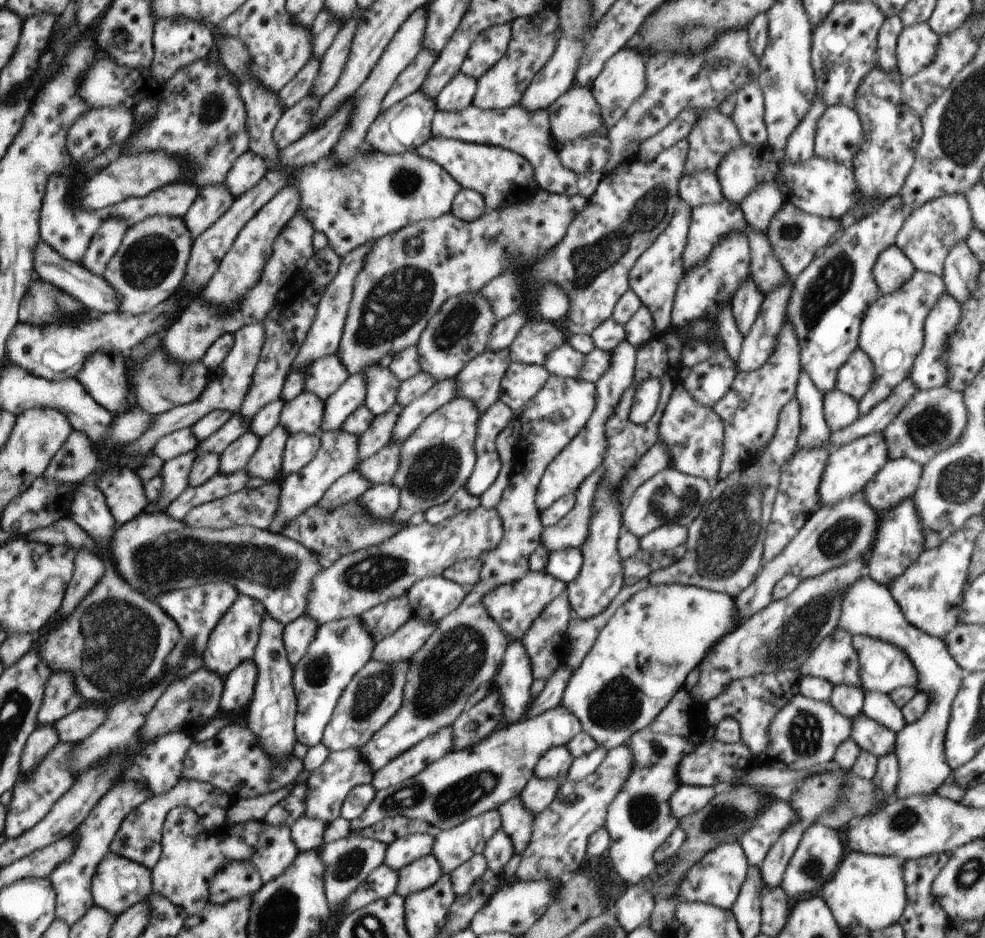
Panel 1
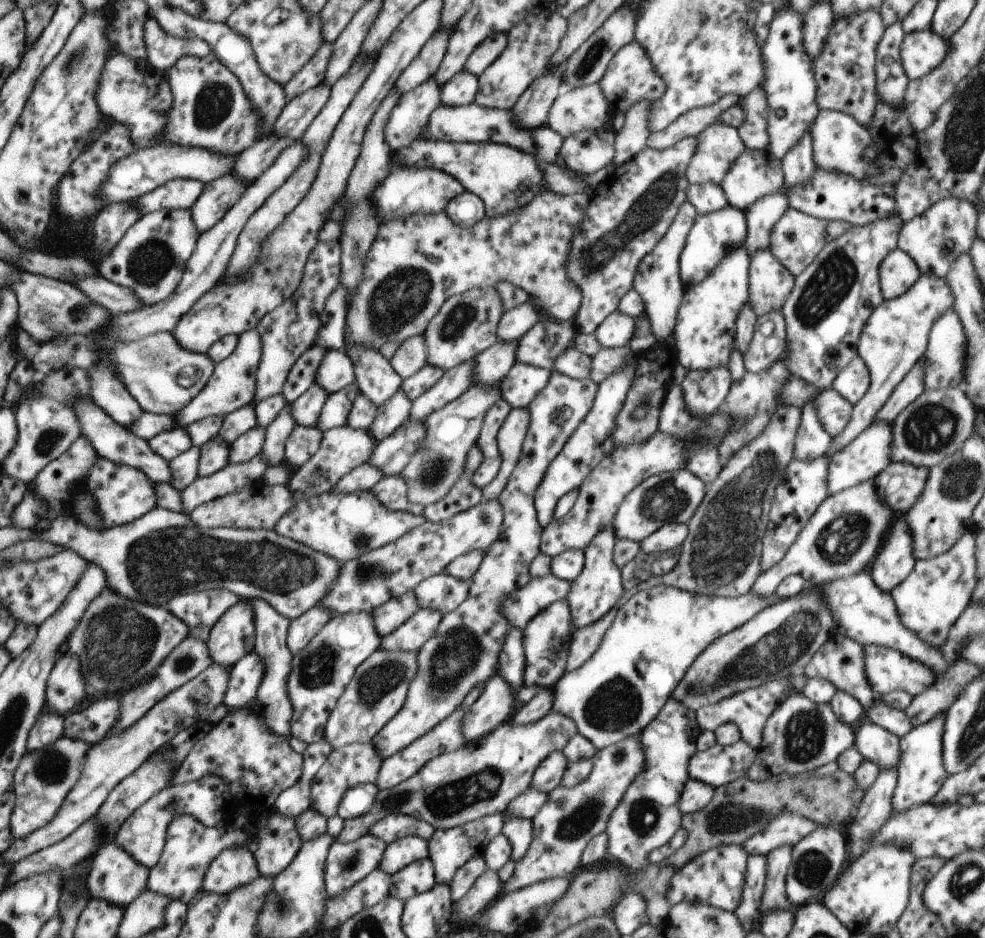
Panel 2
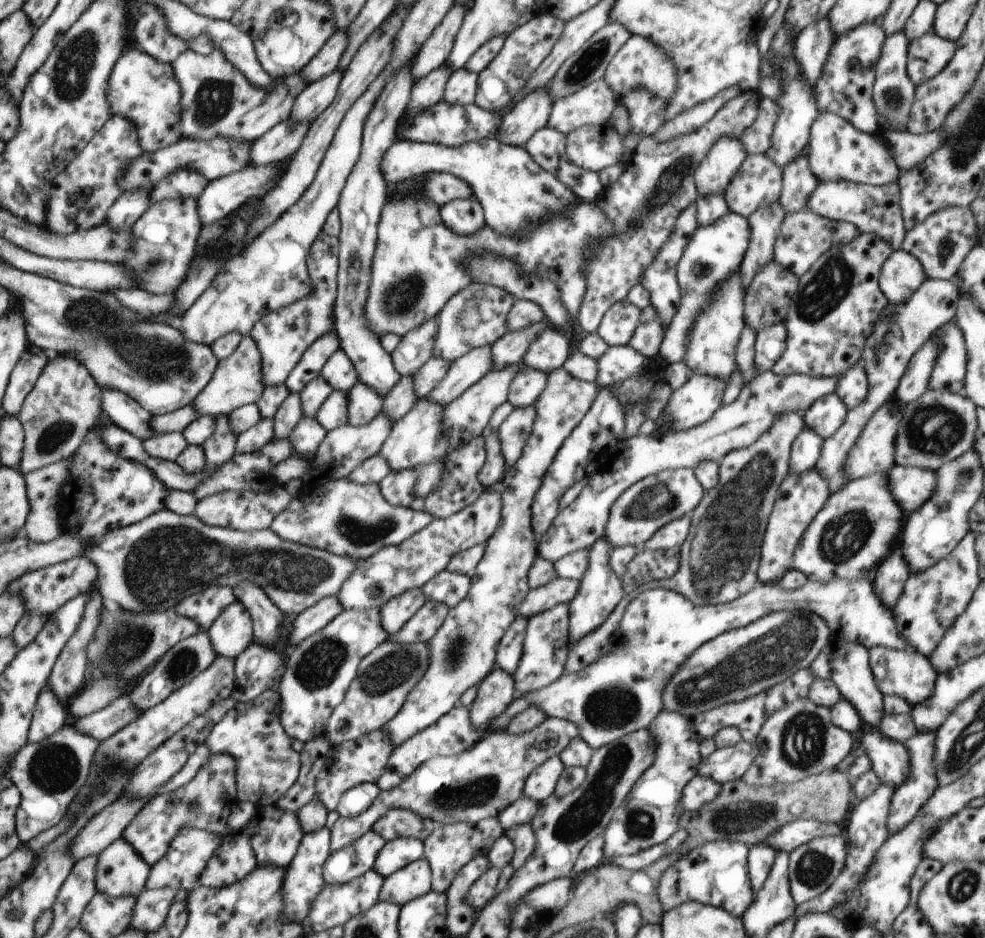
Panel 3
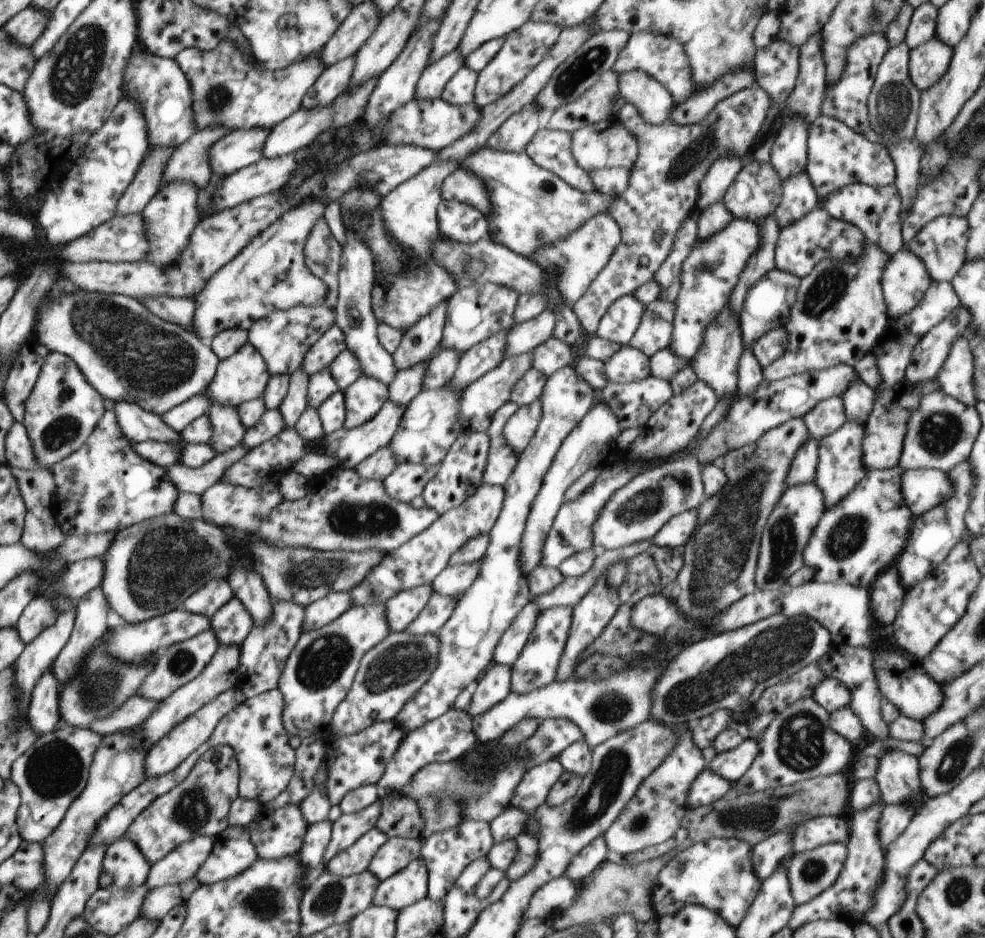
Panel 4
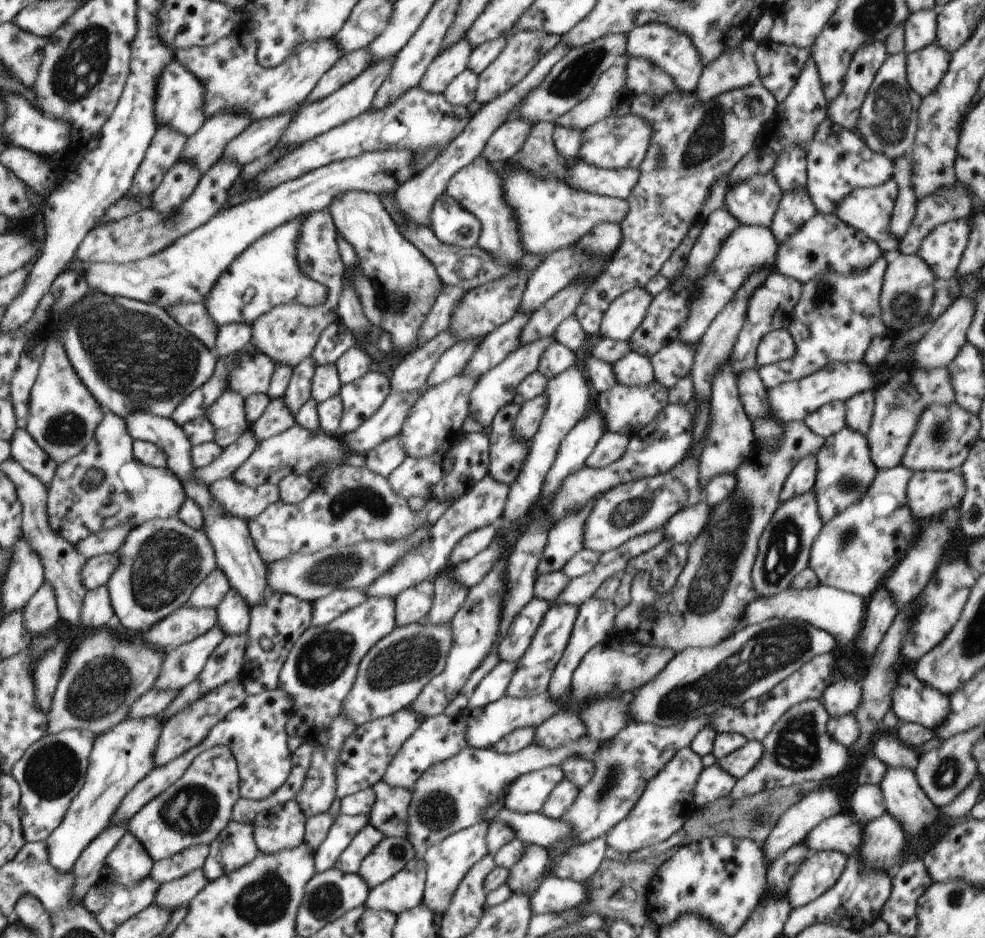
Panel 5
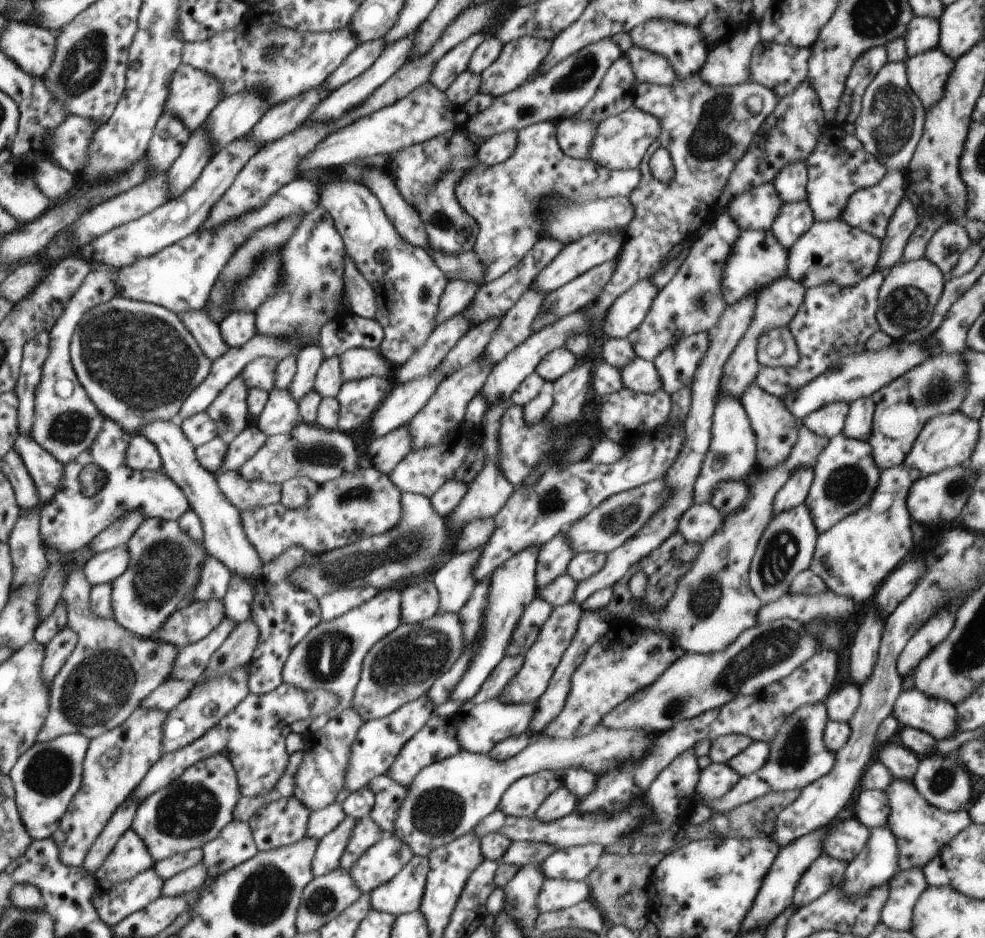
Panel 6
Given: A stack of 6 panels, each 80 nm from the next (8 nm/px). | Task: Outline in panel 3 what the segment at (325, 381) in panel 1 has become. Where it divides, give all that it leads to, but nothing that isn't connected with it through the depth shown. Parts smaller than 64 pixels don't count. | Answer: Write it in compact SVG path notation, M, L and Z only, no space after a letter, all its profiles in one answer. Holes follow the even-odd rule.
M341 348L330 354L320 376L338 391L350 391L359 382L354 364Z

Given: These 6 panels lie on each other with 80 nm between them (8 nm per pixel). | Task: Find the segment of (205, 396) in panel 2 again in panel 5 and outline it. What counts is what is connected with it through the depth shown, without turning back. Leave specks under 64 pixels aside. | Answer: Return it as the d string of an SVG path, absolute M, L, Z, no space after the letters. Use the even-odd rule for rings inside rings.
M248 349L230 364L225 390L234 390L242 398L268 392L277 365L260 351Z

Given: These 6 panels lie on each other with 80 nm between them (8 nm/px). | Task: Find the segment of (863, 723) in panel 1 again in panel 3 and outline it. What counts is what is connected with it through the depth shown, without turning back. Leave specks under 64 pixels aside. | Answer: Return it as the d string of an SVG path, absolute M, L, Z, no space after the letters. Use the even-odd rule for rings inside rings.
M878 729L864 733L857 746L865 749L871 768L880 778L881 784L896 789L910 776L910 756L906 748L900 742L881 734Z

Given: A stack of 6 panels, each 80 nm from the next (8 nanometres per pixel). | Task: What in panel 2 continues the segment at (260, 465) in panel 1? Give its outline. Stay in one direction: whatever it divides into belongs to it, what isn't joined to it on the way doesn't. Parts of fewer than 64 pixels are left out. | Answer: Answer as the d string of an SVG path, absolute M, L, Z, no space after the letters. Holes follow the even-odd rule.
M286 403L280 414L267 426L262 454L269 466L285 462L285 442L297 425L291 413L291 404Z

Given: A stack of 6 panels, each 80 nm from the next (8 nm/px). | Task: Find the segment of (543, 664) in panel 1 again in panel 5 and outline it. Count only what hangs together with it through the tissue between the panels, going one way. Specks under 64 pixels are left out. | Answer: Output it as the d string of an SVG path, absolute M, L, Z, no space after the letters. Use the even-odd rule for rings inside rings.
M550 604L548 612L544 614L544 618L542 618L542 622L540 622L540 626L538 626L538 630L536 630L530 642L530 646L526 648L526 652L518 660L516 670L514 670L510 684L506 689L507 695L524 697L536 696L547 692L552 673L568 645L568 640L570 639L577 615L578 607L572 604Z

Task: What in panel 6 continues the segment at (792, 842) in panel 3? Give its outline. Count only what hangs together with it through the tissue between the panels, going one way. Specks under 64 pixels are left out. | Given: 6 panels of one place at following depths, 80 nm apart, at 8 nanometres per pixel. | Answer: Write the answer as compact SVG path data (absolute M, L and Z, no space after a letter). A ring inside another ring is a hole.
M854 817L837 823L834 820L826 828L825 854L847 863L864 850L870 838L870 829Z

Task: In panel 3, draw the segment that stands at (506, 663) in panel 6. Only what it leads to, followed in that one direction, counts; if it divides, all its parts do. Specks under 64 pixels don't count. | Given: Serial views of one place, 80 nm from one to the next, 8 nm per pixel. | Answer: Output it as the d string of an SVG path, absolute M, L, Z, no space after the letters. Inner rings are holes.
M495 667L482 683L469 709L469 718L474 730L485 734L496 716L500 716L516 697L513 676Z

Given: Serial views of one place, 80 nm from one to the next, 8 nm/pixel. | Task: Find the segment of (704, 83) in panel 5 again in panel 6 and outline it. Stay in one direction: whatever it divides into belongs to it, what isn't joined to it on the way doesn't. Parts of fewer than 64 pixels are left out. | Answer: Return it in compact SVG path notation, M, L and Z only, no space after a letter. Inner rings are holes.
M752 20L730 38L710 48L701 68L701 79L710 86L737 85L748 81L753 50L761 41L759 23Z

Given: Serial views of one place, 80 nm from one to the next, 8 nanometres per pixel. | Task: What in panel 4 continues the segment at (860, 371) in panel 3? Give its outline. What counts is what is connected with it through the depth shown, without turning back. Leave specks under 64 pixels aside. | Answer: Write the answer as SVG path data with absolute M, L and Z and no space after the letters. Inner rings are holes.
M856 376L856 380L852 380L840 394L846 419L866 423L874 407L875 396L875 391L860 376Z

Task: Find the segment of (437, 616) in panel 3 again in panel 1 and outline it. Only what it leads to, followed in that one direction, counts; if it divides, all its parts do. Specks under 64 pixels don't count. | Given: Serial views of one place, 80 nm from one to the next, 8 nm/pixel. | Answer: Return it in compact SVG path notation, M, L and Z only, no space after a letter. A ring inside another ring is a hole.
M412 616L396 632L375 644L372 659L385 663L408 661L424 646L436 627L430 621Z

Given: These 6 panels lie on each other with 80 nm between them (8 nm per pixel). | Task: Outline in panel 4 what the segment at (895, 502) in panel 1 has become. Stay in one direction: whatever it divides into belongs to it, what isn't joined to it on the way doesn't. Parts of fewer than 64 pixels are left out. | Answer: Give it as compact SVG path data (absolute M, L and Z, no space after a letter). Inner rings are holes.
M904 469L900 492L914 518L954 496L954 488L946 473L937 469Z

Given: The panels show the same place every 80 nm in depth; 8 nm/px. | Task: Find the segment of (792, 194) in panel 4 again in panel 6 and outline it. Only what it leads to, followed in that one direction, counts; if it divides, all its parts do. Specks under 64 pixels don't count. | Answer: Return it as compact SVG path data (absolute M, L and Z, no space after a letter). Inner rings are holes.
M807 200L784 203L771 226L775 239L787 250L815 223Z

